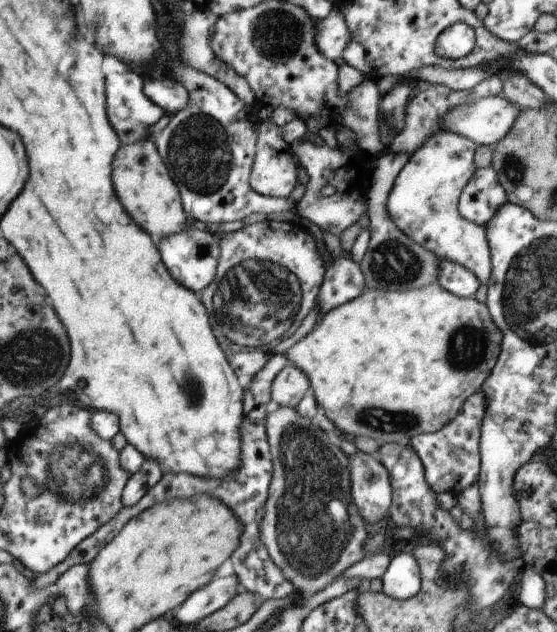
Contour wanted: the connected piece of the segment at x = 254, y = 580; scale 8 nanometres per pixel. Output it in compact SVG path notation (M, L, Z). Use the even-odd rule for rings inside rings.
M272 354L268 365L264 367L253 379L248 383L248 389L245 391L245 423L242 427L244 433L244 485L236 479L236 475L228 481L216 481L216 479L196 479L192 475L172 475L166 473L166 477L156 485L141 501L134 506L125 506L116 515L115 519L106 523L96 534L88 537L83 543L80 543L76 550L72 551L68 558L64 559L57 567L54 567L47 574L36 577L33 581L33 587L36 590L44 590L54 585L64 576L72 567L90 563L98 556L98 553L112 540L120 534L120 531L136 517L156 506L156 503L168 503L172 499L192 499L196 495L208 493L216 499L220 499L222 503L228 503L228 507L232 507L232 511L236 511L236 519L240 519L240 523L244 523L244 539L240 539L240 544L236 551L236 555L232 555L232 565L235 574L239 578L242 590L262 595L265 600L282 599L286 595L296 593L290 581L286 580L283 570L272 560L269 550L263 543L263 525L266 514L266 501L268 501L268 489L273 479L273 456L271 453L271 445L269 443L268 433L266 431L266 422L273 407L271 399L271 388L280 371L284 370L287 360L283 354Z

